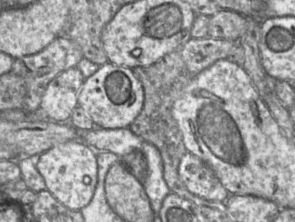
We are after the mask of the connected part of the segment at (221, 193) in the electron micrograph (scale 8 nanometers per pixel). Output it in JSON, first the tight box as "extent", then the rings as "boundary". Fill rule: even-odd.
{"extent":[179,151,230,202],"boundary":[[[188,151],[179,164],[179,178],[192,194],[213,202],[225,202],[230,196],[213,170]]]}

